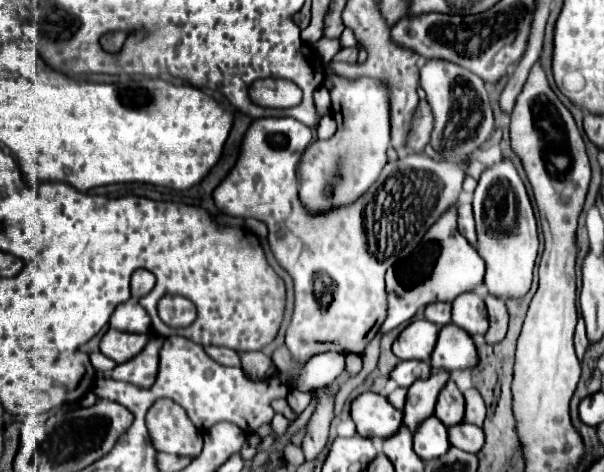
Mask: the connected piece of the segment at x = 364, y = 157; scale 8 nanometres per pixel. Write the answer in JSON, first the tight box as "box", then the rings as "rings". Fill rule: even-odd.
{"box":[298,74,390,212],"rings":[[[328,74],[328,78],[332,78],[332,82],[334,82],[334,88],[330,90],[330,96],[332,96],[332,106],[330,106],[330,114],[332,114],[332,118],[338,122],[338,132],[330,138],[330,140],[316,140],[314,144],[310,144],[308,148],[306,148],[306,152],[304,152],[304,156],[302,156],[302,160],[300,160],[300,168],[298,168],[298,172],[300,172],[300,200],[304,202],[304,206],[308,208],[308,210],[312,210],[312,212],[322,212],[322,210],[330,210],[332,206],[344,206],[344,204],[352,204],[354,200],[358,200],[372,184],[374,184],[374,180],[380,176],[380,170],[384,168],[384,164],[386,164],[386,150],[388,150],[388,146],[390,146],[390,120],[388,120],[388,90],[386,90],[386,86],[382,84],[382,82],[378,82],[378,80],[372,80],[372,78],[358,78],[358,80],[344,80],[344,78],[338,78],[338,76],[334,76],[334,74]]]}

